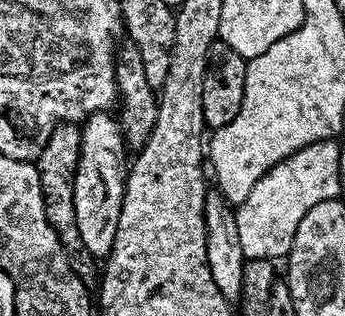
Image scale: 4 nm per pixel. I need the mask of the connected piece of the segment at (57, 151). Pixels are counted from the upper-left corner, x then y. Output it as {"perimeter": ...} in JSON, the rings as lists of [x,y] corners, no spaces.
{"perimeter":[[[62,123],[53,130],[47,147],[35,164],[41,173],[41,188],[45,190],[45,210],[47,211],[47,223],[59,235],[61,248],[64,249],[71,271],[79,275],[79,279],[86,283],[96,282],[99,277],[98,262],[83,247],[83,239],[79,235],[79,227],[75,223],[75,203],[73,202],[73,171],[79,163],[81,154],[81,131],[76,124]]]}

